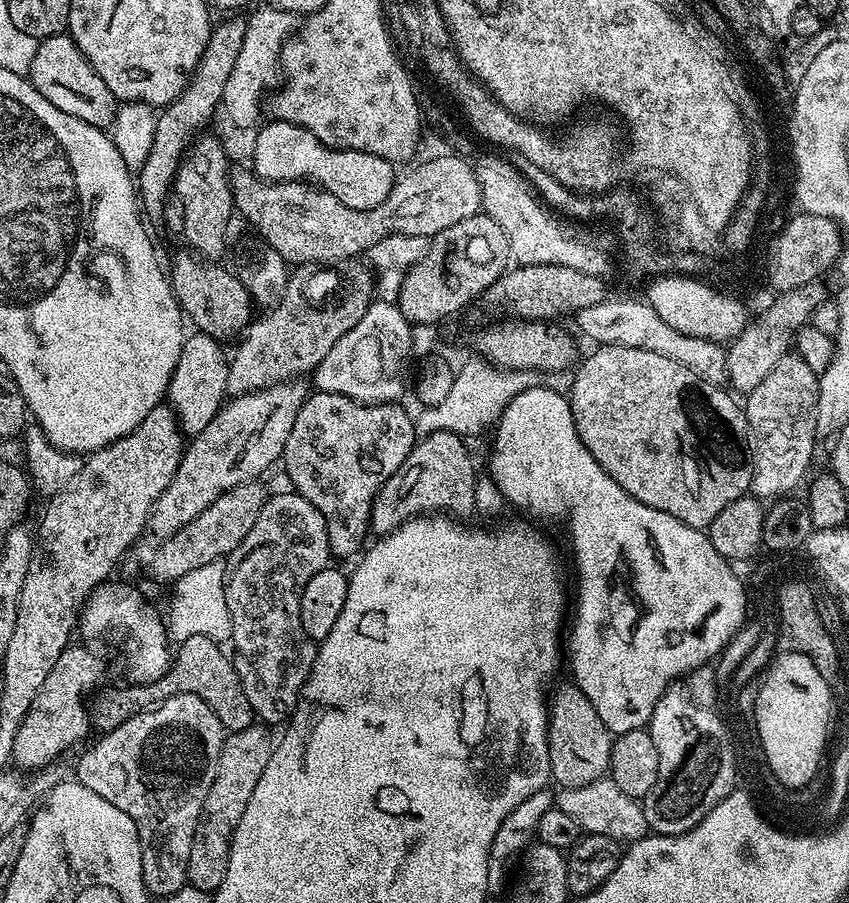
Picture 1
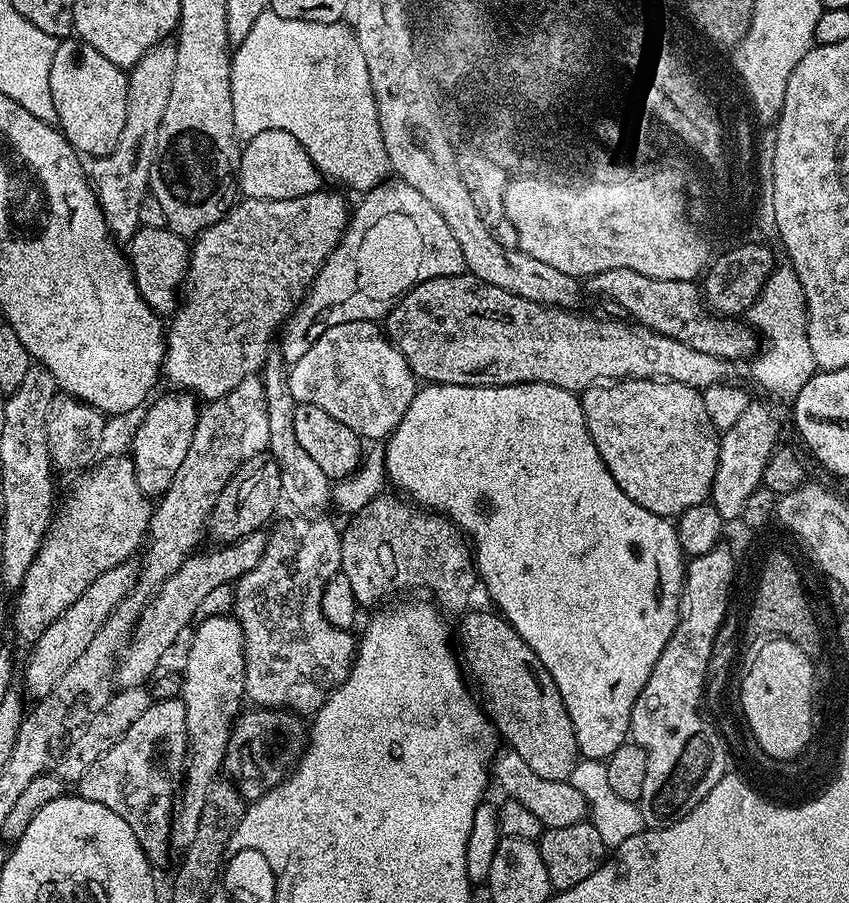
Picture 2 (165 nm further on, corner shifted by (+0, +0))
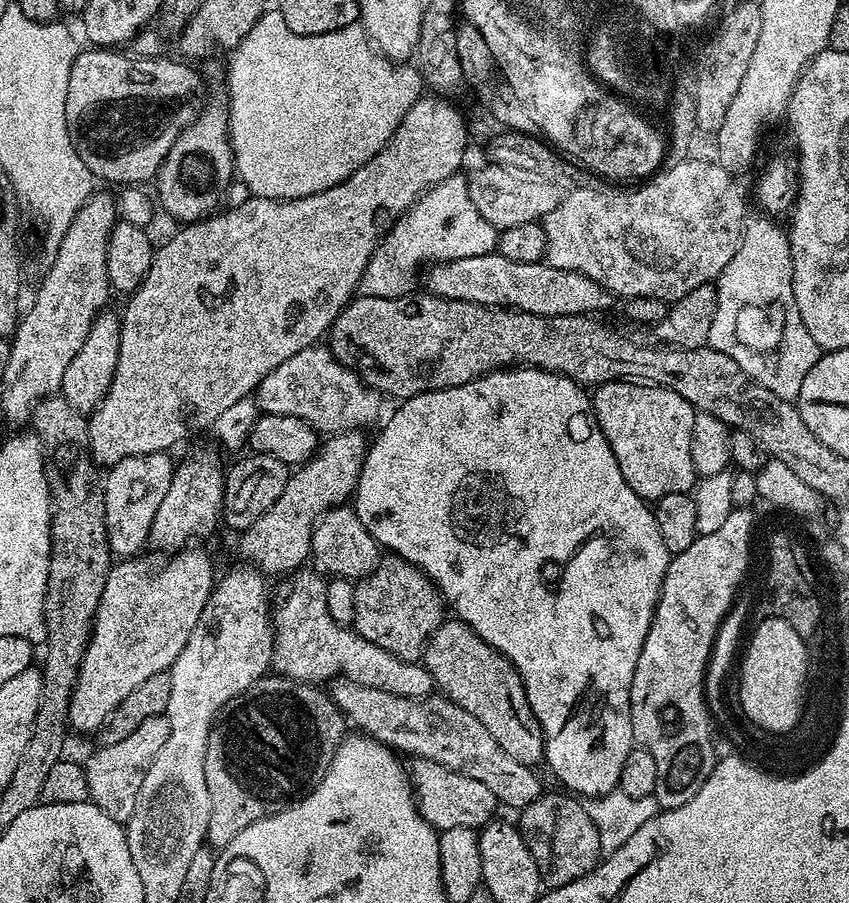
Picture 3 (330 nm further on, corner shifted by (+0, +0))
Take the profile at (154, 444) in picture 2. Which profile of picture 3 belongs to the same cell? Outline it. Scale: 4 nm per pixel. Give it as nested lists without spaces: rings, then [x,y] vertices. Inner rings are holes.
[[[162,452],[149,456],[127,456],[122,462],[107,469],[108,477],[102,480],[104,505],[106,506],[106,538],[113,557],[132,558],[143,544],[149,543],[150,526],[154,526],[154,514],[170,490],[174,464]]]

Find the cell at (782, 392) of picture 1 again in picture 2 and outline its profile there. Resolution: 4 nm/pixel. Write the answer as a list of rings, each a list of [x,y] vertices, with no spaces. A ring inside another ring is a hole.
[[[749,403],[748,409],[734,422],[734,426],[723,429],[720,438],[718,470],[714,474],[710,502],[725,522],[739,521],[744,514],[744,503],[754,490],[761,487],[764,467],[778,447],[780,424],[776,416],[764,404]]]

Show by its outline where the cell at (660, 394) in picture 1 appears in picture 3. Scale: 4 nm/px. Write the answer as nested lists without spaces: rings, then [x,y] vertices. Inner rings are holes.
[[[626,379],[599,385],[590,399],[598,426],[610,450],[614,450],[618,470],[622,470],[622,478],[634,494],[655,502],[666,494],[691,493],[695,489],[698,477],[690,458],[690,438],[697,411],[682,394]]]

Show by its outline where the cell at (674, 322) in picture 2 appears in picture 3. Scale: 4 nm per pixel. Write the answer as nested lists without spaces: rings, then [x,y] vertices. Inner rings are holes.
[[[496,250],[476,257],[433,263],[428,270],[424,284],[431,295],[447,300],[474,301],[475,304],[485,304],[487,308],[506,308],[539,316],[586,316],[604,314],[600,312],[614,303],[611,292],[581,272],[558,270],[546,262],[510,262],[510,258],[501,256]]]

